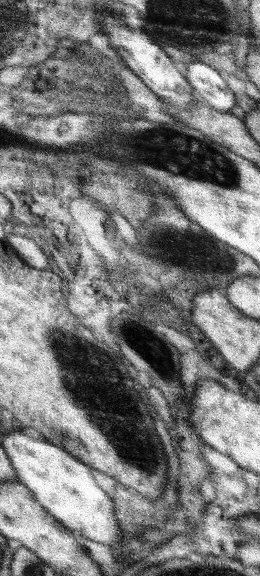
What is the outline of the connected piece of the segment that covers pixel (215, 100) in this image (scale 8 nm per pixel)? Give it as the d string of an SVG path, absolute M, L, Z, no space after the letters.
M196 61L188 63L184 75L197 97L219 112L230 113L231 108L238 105L235 94L226 85L225 76L217 68Z

